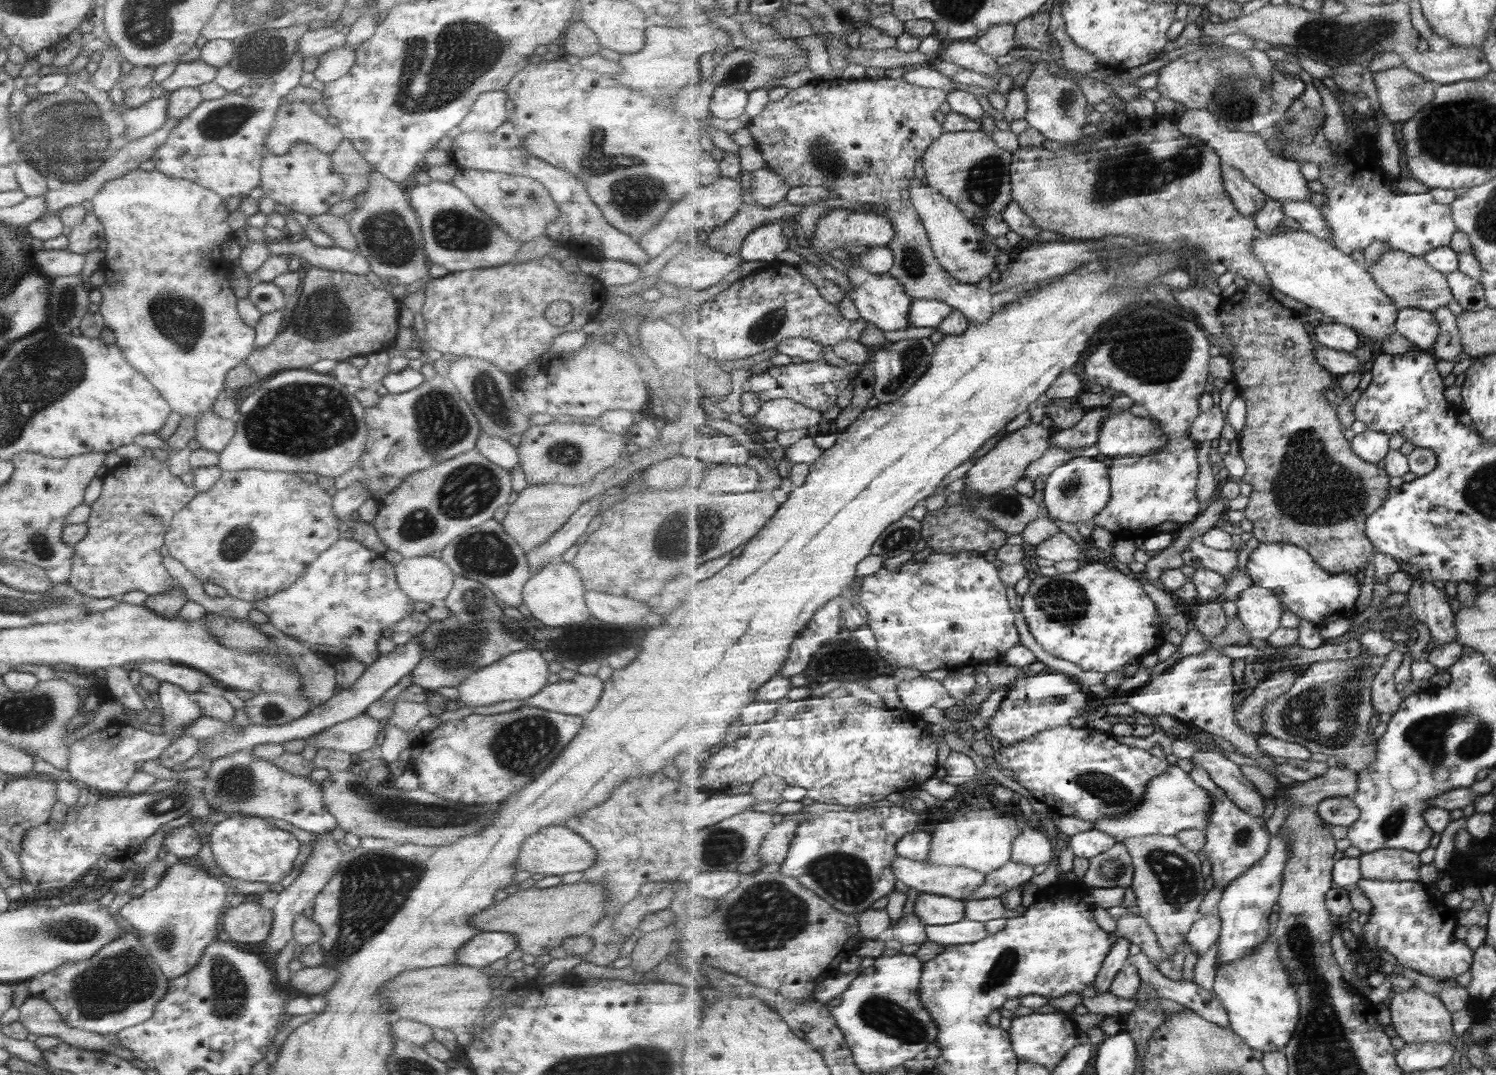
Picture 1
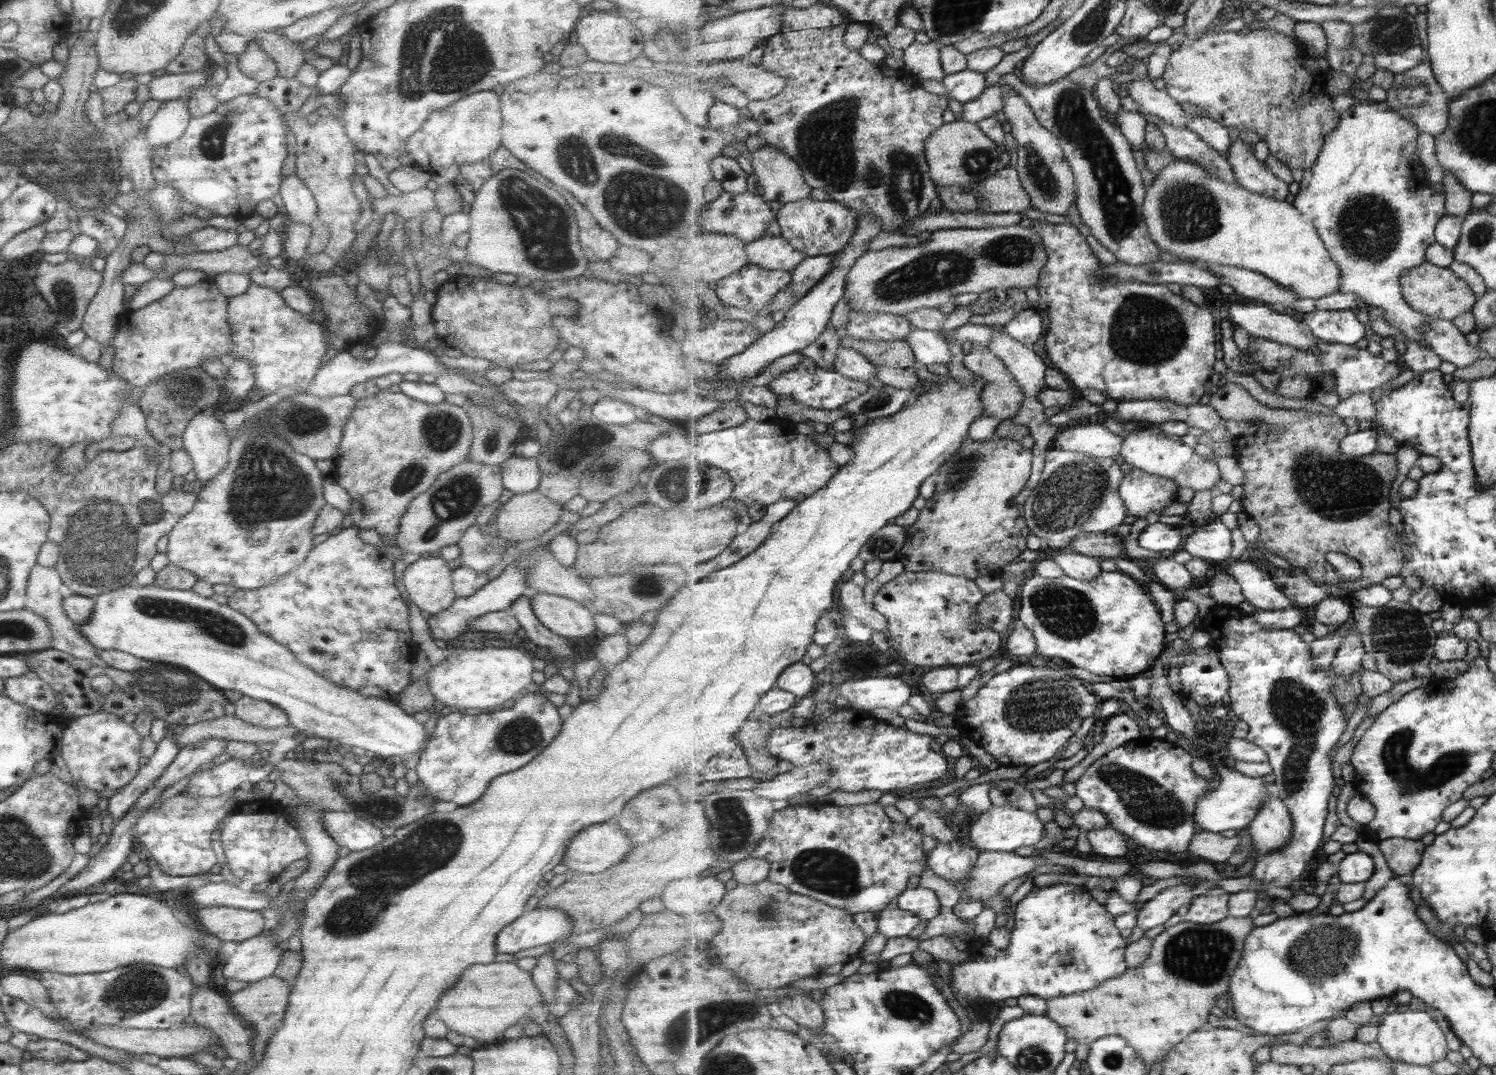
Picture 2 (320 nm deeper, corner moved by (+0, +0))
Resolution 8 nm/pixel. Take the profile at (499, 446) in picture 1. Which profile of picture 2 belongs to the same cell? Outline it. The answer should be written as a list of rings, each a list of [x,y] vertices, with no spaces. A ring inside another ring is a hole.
[[[512,455],[499,466],[502,487],[511,492],[511,495],[529,493],[537,489],[540,472],[535,457]]]

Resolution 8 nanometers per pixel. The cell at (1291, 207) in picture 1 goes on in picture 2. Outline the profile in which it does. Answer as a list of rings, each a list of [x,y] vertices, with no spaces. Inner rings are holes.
[[[1237,138],[1231,145],[1228,160],[1233,167],[1237,182],[1243,188],[1277,200],[1291,199],[1289,184],[1278,179],[1265,162],[1260,162],[1255,158],[1252,145]]]

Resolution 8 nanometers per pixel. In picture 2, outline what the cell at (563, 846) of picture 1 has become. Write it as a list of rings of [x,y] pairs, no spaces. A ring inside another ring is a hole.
[[[611,822],[609,824],[594,824],[589,828],[585,828],[585,830],[579,830],[571,838],[571,841],[565,847],[565,851],[563,851],[560,864],[566,866],[568,874],[598,874],[615,864],[621,863],[629,850],[631,850],[629,838],[617,826],[611,824]]]

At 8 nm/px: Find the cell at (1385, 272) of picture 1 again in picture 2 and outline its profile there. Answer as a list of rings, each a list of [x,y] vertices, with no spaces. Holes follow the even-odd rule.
[[[1429,261],[1408,270],[1402,276],[1402,287],[1404,288],[1405,300],[1408,300],[1413,308],[1432,318],[1450,321],[1472,310],[1479,299],[1468,282],[1463,280],[1451,267],[1441,268]]]

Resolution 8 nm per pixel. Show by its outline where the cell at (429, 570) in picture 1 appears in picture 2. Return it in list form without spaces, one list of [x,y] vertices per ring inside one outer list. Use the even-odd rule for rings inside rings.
[[[421,556],[410,563],[399,581],[411,604],[434,615],[445,610],[455,599],[452,591],[451,570],[440,556]]]

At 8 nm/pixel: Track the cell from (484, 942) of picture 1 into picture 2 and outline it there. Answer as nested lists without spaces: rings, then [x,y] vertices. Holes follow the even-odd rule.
[[[525,909],[524,913],[496,934],[495,948],[499,954],[515,954],[525,948],[559,943],[570,936],[570,932],[572,922],[561,910]]]

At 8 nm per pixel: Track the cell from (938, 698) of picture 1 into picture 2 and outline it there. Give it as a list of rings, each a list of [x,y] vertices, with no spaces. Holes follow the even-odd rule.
[[[883,674],[844,682],[839,686],[839,694],[850,702],[850,707],[861,711],[875,708],[897,709],[907,704],[913,694],[911,686],[903,678],[881,676]]]

